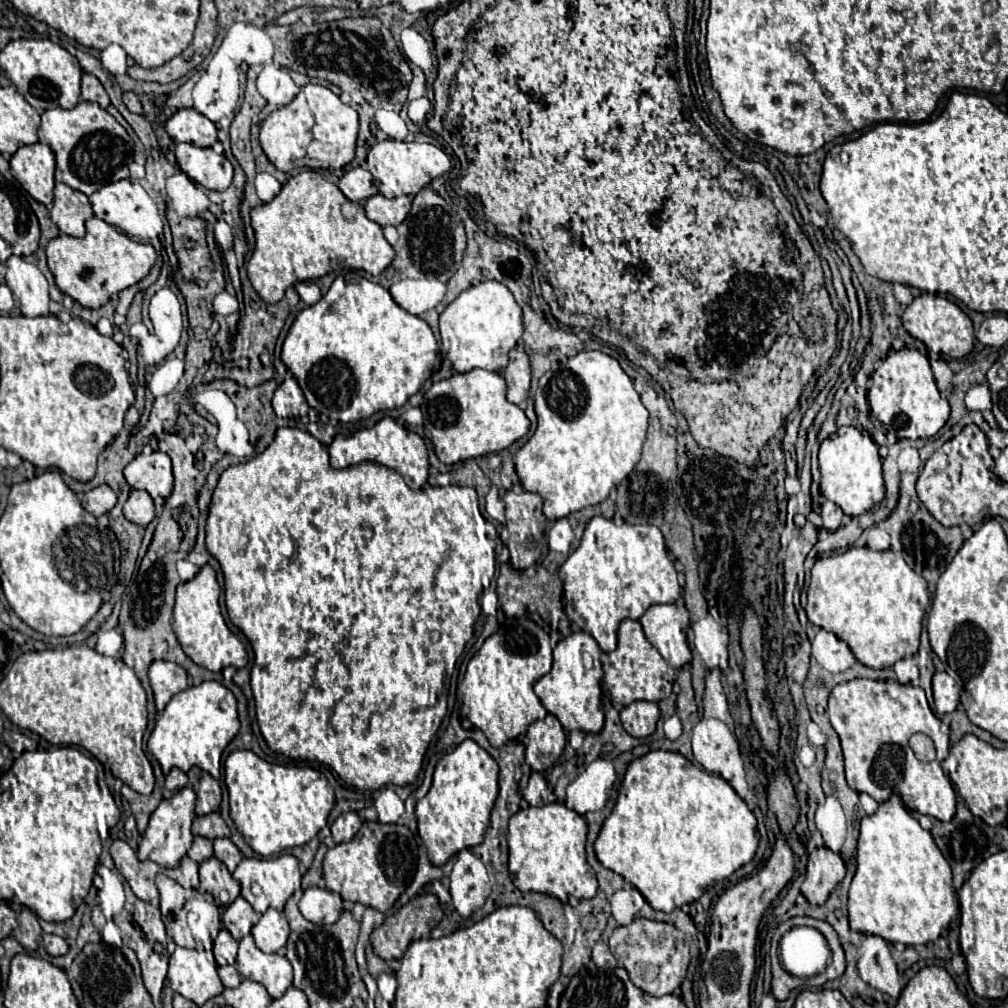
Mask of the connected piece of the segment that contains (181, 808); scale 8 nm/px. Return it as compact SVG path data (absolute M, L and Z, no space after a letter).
M191 787L181 789L171 799L163 799L149 819L147 831L143 833L143 839L137 849L137 857L141 861L153 861L161 867L169 867L169 869L177 867L193 843L193 835L191 835L191 823L195 817L193 807L195 807L195 793Z

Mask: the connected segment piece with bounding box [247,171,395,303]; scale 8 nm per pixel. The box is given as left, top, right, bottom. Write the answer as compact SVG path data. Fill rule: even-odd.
M301 171L299 175L291 177L281 193L271 201L251 211L251 225L255 229L255 251L247 265L247 275L253 289L265 299L267 303L277 303L283 299L285 289L299 283L299 281L315 281L329 271L335 269L363 269L371 275L379 275L395 257L393 247L383 237L383 229L367 219L365 209L355 203L355 213L343 211L345 195L339 191L337 185L329 183L317 171Z

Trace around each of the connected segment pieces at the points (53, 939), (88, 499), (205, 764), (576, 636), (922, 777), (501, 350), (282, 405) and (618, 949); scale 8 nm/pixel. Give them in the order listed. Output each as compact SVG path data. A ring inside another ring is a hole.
M43 934L43 947L45 947L45 951L49 953L49 955L53 955L53 957L59 957L59 955L65 955L67 951L69 951L69 945L65 943L65 939L63 937L59 937L59 935L54 934Z
M99 485L99 487L91 489L91 491L87 491L83 495L81 503L89 513L93 513L95 517L101 517L101 515L105 515L105 513L109 513L113 509L115 501L117 501L115 491L109 485Z
M203 681L201 685L187 687L169 701L165 711L157 717L155 729L147 741L147 749L161 763L165 775L173 767L179 767L185 773L191 767L199 767L219 779L221 753L237 735L237 731L239 719L233 693L217 681Z
M577 631L561 639L553 649L553 669L535 683L535 693L541 699L547 713L555 715L565 731L583 731L597 735L603 729L603 707L601 707L601 649L595 639Z
M853 679L833 687L827 707L833 729L837 731L845 757L847 785L857 793L867 793L875 801L887 801L891 793L899 793L903 803L917 813L951 821L955 815L957 795L951 781L943 775L941 761L949 753L949 729L933 715L927 705L925 691L897 681ZM913 733L925 733L937 747L937 759L921 763L907 745Z
M483 281L463 291L439 317L441 347L445 349L455 371L467 373L471 369L487 369L503 373L509 361L509 351L517 345L523 333L521 307L513 293L497 281Z
M287 373L285 381L277 387L273 395L273 409L277 417L299 417L307 409L305 395L291 373Z
M641 917L627 927L617 927L609 937L609 949L613 957L617 957L619 965L627 969L633 985L653 997L663 997L677 991L681 981L685 979L690 962L690 949L685 935L675 925Z

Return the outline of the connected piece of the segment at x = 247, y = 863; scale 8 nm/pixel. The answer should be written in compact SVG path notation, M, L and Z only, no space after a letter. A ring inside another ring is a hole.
M279 855L273 859L243 859L233 871L233 879L241 885L241 895L251 903L257 913L265 913L269 907L283 911L285 901L295 893L301 883L299 861L293 855Z

